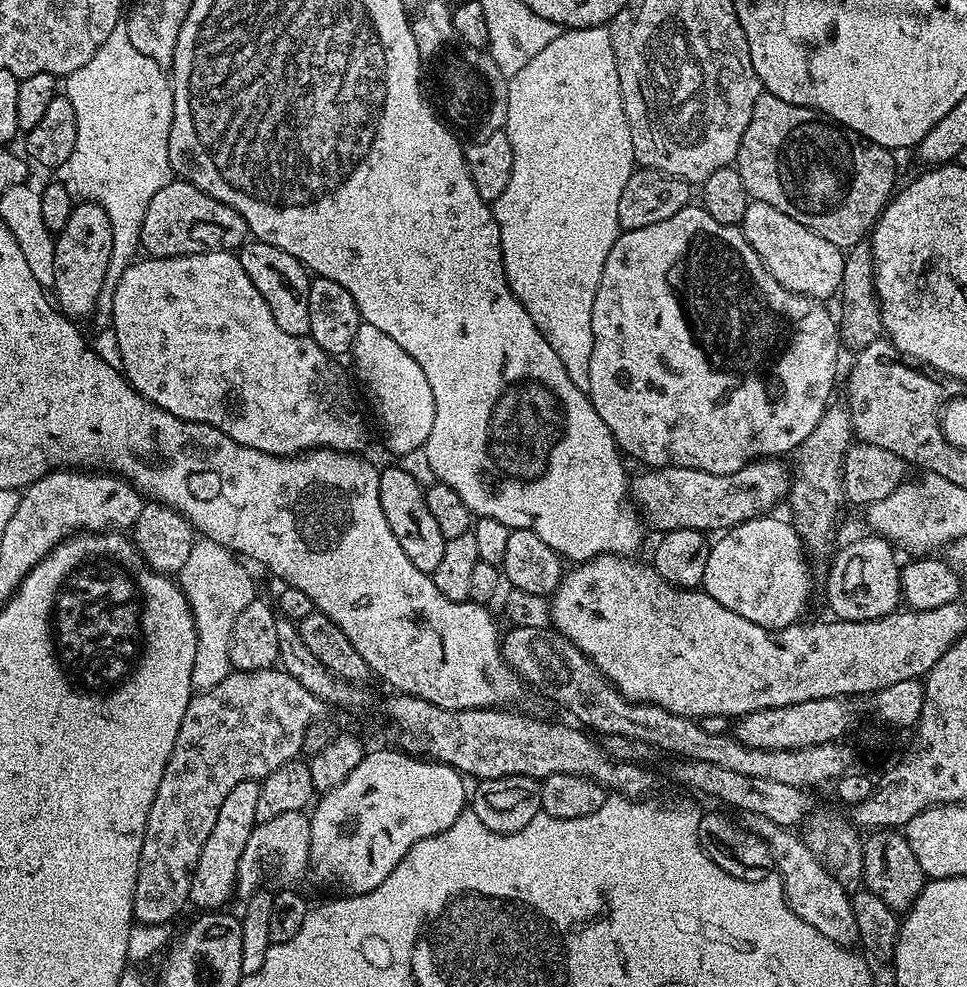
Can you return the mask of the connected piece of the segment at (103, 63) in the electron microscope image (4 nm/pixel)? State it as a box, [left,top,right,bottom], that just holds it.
[66,22,174,322]

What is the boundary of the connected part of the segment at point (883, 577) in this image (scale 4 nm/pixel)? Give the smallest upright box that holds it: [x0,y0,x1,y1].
[828,534,901,620]

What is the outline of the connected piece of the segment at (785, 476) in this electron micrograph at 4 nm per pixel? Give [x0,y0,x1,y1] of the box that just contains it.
[634,458,790,534]

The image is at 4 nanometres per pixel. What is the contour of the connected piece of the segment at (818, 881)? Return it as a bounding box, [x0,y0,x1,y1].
[750,816,859,946]

